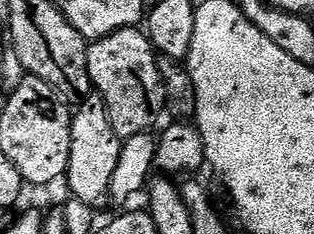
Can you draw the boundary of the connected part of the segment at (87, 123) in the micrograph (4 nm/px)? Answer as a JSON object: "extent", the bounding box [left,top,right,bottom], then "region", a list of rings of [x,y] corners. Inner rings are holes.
{"extent":[65,96,121,208],"region":[[[88,96],[74,111],[71,120],[71,155],[65,183],[71,189],[70,197],[95,208],[98,202],[107,202],[111,192],[113,172],[117,169],[121,140],[109,124],[107,109],[97,96]]]}

